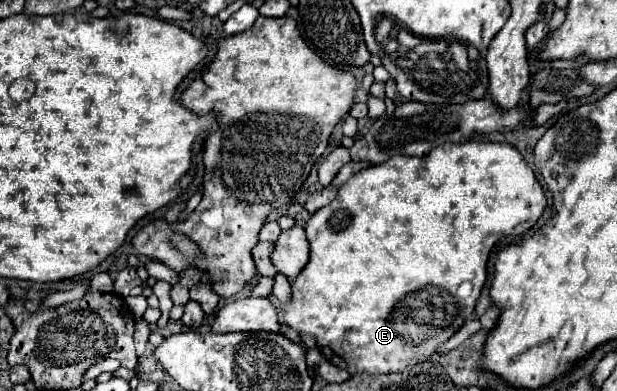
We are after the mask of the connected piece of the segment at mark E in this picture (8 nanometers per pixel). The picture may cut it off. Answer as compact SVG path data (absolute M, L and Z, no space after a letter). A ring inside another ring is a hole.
M457 143L457 145L441 145L435 147L433 153L421 157L391 157L389 161L381 165L371 165L367 169L361 169L355 173L337 193L335 201L327 207L319 209L311 215L311 219L305 225L307 241L311 247L309 263L305 269L295 277L291 283L291 299L287 303L281 303L281 317L283 321L293 327L299 333L313 335L317 339L317 347L323 353L323 357L343 367L349 375L357 373L369 373L369 375L383 375L383 373L397 373L401 369L413 367L421 361L431 359L431 355L437 351L439 345L443 345L449 337L453 337L463 323L473 315L475 303L483 291L483 285L487 281L487 261L493 245L507 235L521 235L529 231L537 219L541 217L547 201L543 195L541 185L537 183L533 171L527 167L523 157L507 143ZM469 281L473 285L473 291L469 297L459 297L457 289L461 283Z

